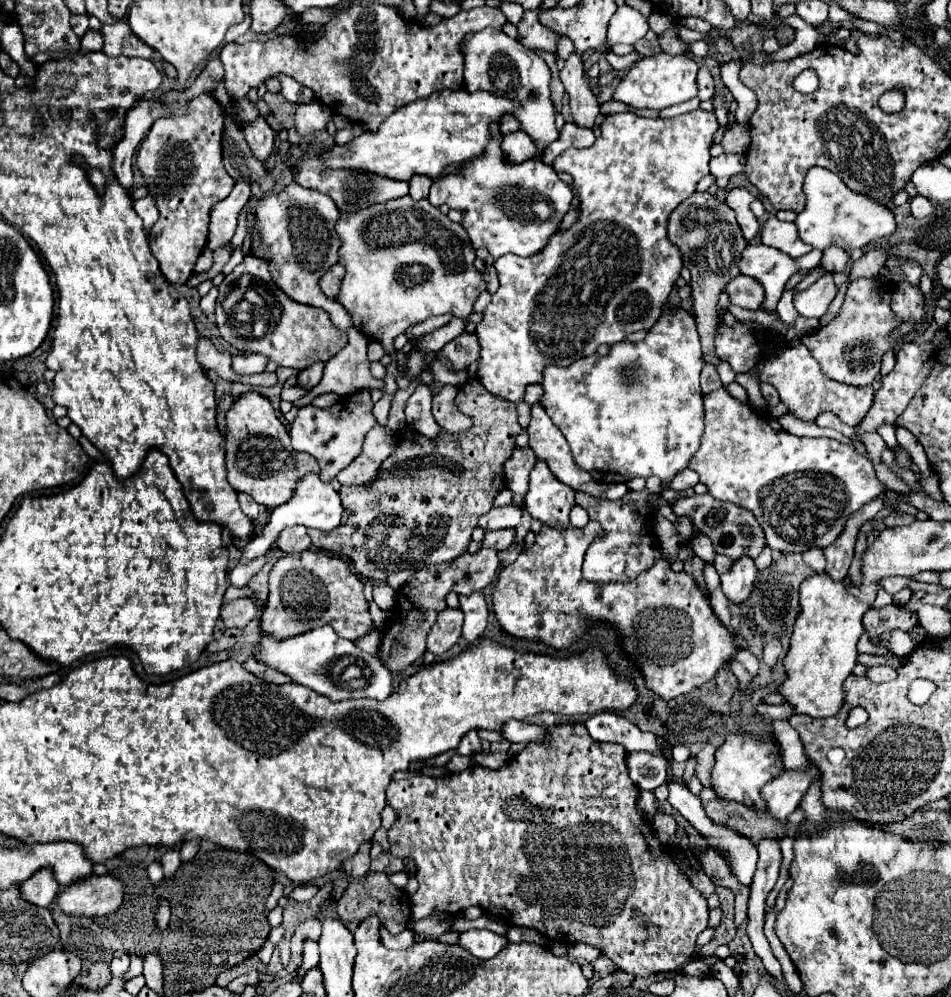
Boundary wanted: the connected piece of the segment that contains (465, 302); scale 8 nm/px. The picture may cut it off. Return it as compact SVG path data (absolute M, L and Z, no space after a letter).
M403 196L397 200L389 200L389 204L369 206L353 216L347 216L343 212L341 220L337 222L337 234L343 240L343 246L339 250L339 264L347 268L337 300L351 314L355 328L367 338L385 344L387 354L393 358L393 362L387 366L387 376L385 376L387 390L383 392L383 398L373 406L373 416L377 424L385 426L391 398L393 392L397 390L395 376L399 374L395 368L393 338L403 334L409 326L425 322L431 316L451 314L457 318L467 318L473 312L473 304L477 296L487 290L487 282L483 280L481 272L473 266L475 252L465 228L461 224L451 222L445 214L439 212L439 208L431 206L429 200L415 202L411 196Z

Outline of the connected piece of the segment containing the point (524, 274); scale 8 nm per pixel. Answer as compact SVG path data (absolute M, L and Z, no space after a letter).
M701 108L693 110L693 112L687 112L687 114L681 114L677 118L667 118L667 120L663 120L663 118L641 118L633 112L607 114L605 120L601 122L601 138L595 140L593 146L589 146L585 150L569 148L553 160L553 164L551 164L553 170L567 172L567 174L573 176L575 190L581 196L581 204L579 204L581 216L571 228L553 234L543 252L539 252L535 256L529 256L529 258L521 258L521 256L515 256L515 254L505 254L499 260L495 260L495 268L497 268L497 274L499 274L499 290L493 294L491 304L483 310L481 322L475 326L475 336L481 344L481 358L479 358L481 364L479 364L477 378L485 386L487 392L491 392L497 398L503 398L503 400L509 400L509 402L517 404L517 402L523 400L525 388L529 384L541 384L543 382L543 370L551 364L551 358L559 358L559 366L571 366L575 360L595 354L597 346L619 342L619 340L627 338L629 334L633 334L637 330L649 330L657 322L657 318L663 312L663 304L667 302L667 296L673 290L675 280L679 278L679 272L683 268L681 252L677 252L677 248L673 248L673 244L669 244L669 238L667 238L667 218L683 200L687 200L695 192L697 182L703 176L709 174L709 158L711 158L709 148L711 148L711 140L713 140L715 132L717 132L717 118L713 116L713 112L705 112Z

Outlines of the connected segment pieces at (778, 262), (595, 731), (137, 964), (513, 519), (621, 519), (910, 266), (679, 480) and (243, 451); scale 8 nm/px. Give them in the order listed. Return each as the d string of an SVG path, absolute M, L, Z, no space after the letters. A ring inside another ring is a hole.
M747 244L747 248L741 252L739 260L739 272L745 276L755 278L765 288L765 304L761 306L767 314L777 314L777 302L783 294L785 282L791 278L793 272L809 272L819 264L819 250L809 252L807 256L793 260L775 248L767 248L763 244Z
M601 712L586 721L585 726L593 740L597 742L615 742L621 744L627 752L633 750L647 750L647 752L661 752L655 734L639 730L633 722L625 716L615 712Z
M129 954L129 956L131 956L131 966L129 966L129 970L123 975L126 981L139 976L143 972L143 958L137 956L137 954Z
M509 504L509 506L503 506L503 508L491 508L485 516L479 518L477 526L483 528L485 532L487 530L503 530L515 528L519 524L519 520L521 520L521 510L513 508Z
M643 488L641 492L629 490L621 500L597 498L589 496L585 492L575 494L575 502L583 510L587 510L589 520L599 522L601 530L603 530L603 536L595 538L591 542L591 546L587 548L585 562L583 562L583 578L585 580L591 580L591 582L631 582L641 572L651 568L657 560L687 562L693 558L693 550L689 544L681 544L675 558L665 556L665 552L659 546L659 540L653 532L653 514L649 508L651 496L653 496L653 492L649 492L647 488Z
M907 262L903 266L903 272L907 274L907 280L911 280L911 284L919 284L919 278L923 274L923 268L917 262Z
M685 468L685 470L681 470L679 474L675 474L671 482L661 484L661 492L663 492L663 490L667 490L667 488L673 488L673 490L687 490L687 488L693 488L697 482L699 482L697 472L693 472L693 470L689 470L689 468Z
M249 392L237 398L227 412L227 434L225 434L225 448L227 448L227 470L229 470L229 484L235 492L249 494L257 504L273 510L285 504L299 484L299 480L315 472L319 474L319 464L303 452L297 452L291 446L291 438L287 428L275 416L271 402L257 394Z

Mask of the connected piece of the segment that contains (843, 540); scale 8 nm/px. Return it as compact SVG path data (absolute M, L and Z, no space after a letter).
M873 500L869 504L865 504L865 508L857 510L845 524L843 534L823 550L825 558L827 558L827 566L825 572L831 576L831 580L843 580L847 576L847 570L851 566L853 560L853 546L859 534L859 528L863 526L863 522L871 520L881 508L885 506L885 500Z

